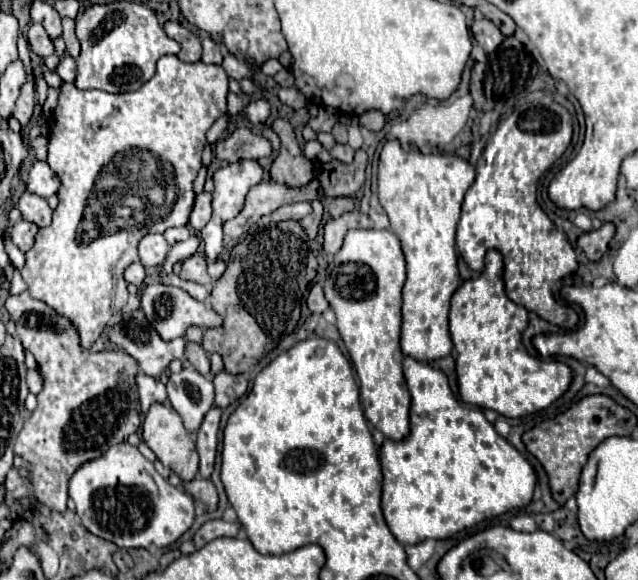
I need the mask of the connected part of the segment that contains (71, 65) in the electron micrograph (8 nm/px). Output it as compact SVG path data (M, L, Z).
M65 54L65 56L61 58L61 62L57 64L55 72L61 76L61 80L73 82L73 78L75 78L75 60L73 60L69 54Z

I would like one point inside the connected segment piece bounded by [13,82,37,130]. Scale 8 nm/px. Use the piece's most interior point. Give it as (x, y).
(24, 108)

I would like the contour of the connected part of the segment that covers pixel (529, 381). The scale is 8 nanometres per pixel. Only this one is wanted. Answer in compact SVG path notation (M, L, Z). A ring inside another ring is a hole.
M489 250L485 254L485 268L477 278L463 280L459 288L451 296L451 312L449 312L449 332L457 352L455 372L459 384L459 396L465 404L477 408L491 408L501 416L519 418L537 410L547 408L553 400L557 400L571 382L571 370L563 362L541 362L529 356L521 344L521 332L527 326L527 310L515 302L511 302L505 294L503 286L503 258L497 250Z

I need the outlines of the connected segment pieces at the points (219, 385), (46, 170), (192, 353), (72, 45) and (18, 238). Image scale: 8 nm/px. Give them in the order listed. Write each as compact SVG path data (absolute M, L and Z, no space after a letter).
M221 370L213 376L215 384L215 406L225 408L247 392L247 378L243 374L231 374Z
M35 162L31 172L29 172L29 180L27 180L27 192L39 194L43 198L49 198L53 194L57 194L61 182L57 178L57 174L49 168L47 162Z
M187 342L185 356L187 356L187 360L189 360L201 374L209 374L209 356L207 356L207 352L205 352L199 344Z
M63 18L63 40L67 44L67 52L77 58L79 54L79 40L75 36L75 22L71 18Z
M19 220L19 222L13 226L13 230L11 230L11 240L13 240L13 244L15 244L19 250L27 252L27 250L33 246L33 240L35 240L37 230L39 230L37 224L27 222L27 220Z

